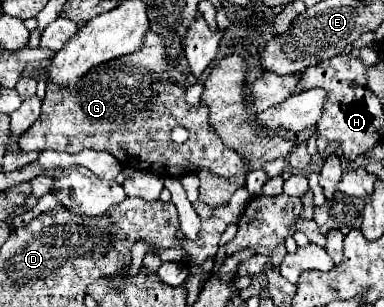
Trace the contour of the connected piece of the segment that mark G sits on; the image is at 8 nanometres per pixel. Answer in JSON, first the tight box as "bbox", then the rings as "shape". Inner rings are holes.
{"bbox":[19,31,249,179],"shape":[[[149,31],[145,35],[145,45],[139,51],[97,65],[75,85],[63,87],[49,81],[41,117],[19,137],[19,147],[23,151],[107,151],[125,167],[163,177],[185,177],[189,173],[211,171],[217,177],[229,179],[247,173],[249,161],[243,155],[233,153],[233,149],[227,149],[211,129],[207,105],[189,105],[185,101],[189,75],[191,69],[183,47],[179,45],[179,37],[175,37],[171,49],[167,49],[167,41],[163,41],[159,33]],[[175,49],[179,49],[179,69],[171,73],[171,81],[159,81],[163,69],[167,69],[167,57],[171,57]],[[177,125],[189,131],[189,139],[181,145],[171,141],[171,131]]]}

